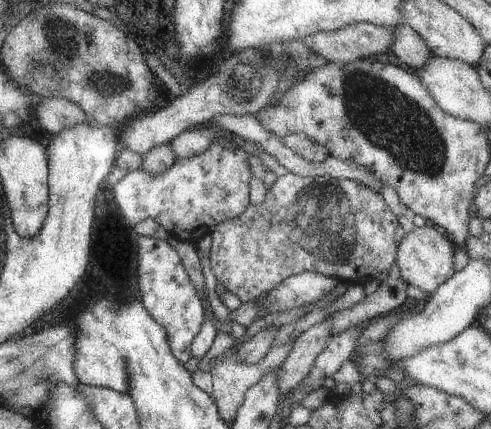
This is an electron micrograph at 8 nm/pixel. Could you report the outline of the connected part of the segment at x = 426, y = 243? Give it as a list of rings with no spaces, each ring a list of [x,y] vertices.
[[[432,224],[423,227],[414,227],[411,231],[404,233],[398,246],[398,259],[395,260],[400,272],[400,277],[409,286],[419,288],[421,292],[430,295],[437,290],[439,284],[443,285],[445,280],[450,279],[455,272],[453,268],[453,246],[443,234]]]

